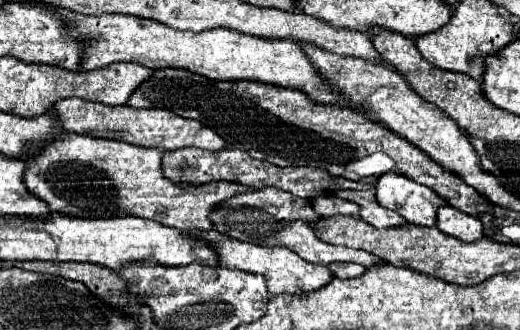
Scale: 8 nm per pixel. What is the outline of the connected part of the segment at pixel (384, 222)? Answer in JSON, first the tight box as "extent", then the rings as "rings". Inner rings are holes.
{"extent":[334,189,406,227],"rings":[[[340,189],[334,195],[338,195],[340,199],[356,203],[360,207],[360,217],[366,223],[374,225],[374,227],[400,227],[400,225],[406,225],[406,221],[396,211],[390,211],[390,209],[378,205],[378,201],[374,197],[374,189],[362,189],[362,191]]]}

